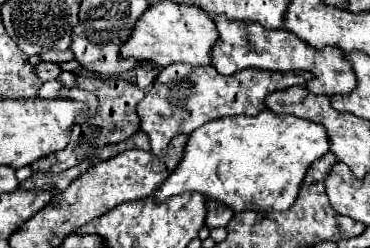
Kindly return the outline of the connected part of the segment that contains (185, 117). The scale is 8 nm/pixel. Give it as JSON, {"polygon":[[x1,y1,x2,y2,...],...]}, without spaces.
{"polygon":[[177,63,173,67,165,67,155,79,153,87,147,91,145,99,137,105,137,115,141,119,139,129,149,137,151,153,161,157,167,151,169,141,175,135,189,135,197,127,207,121,227,117,227,115,257,115,257,111,265,109,265,95,273,91,281,91,293,85,305,85,307,75,297,75,293,71,261,71,249,69,239,71,231,77,221,77,207,67,185,67,185,63]]}

